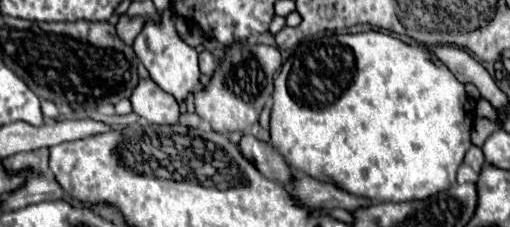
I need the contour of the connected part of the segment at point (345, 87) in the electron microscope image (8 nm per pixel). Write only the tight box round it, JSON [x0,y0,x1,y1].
[270,31,474,203]

